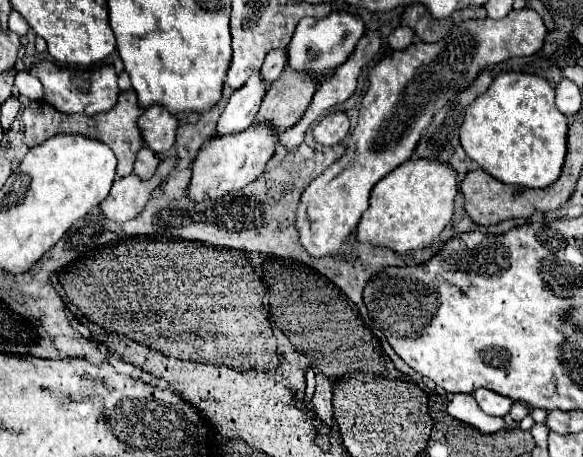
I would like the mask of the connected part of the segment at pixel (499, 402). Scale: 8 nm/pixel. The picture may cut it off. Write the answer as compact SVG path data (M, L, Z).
M477 389L477 391L473 393L473 397L475 397L479 409L481 409L483 413L487 413L487 415L503 417L503 415L509 413L509 409L511 409L511 405L513 405L511 399L499 395L499 393L495 393L495 391L489 391L489 389Z

